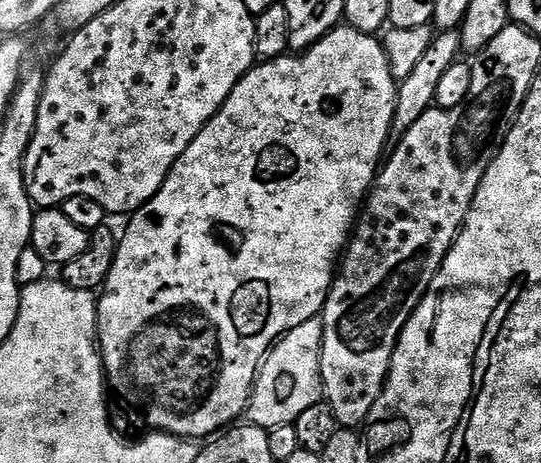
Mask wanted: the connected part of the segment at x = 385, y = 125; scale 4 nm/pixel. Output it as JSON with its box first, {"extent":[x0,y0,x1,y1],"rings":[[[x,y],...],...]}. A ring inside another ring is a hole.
{"extent":[98,24,399,440],"rings":[[[340,24],[336,29],[329,30],[317,44],[310,47],[310,49],[305,52],[298,52],[293,56],[277,58],[271,62],[264,62],[251,68],[251,70],[236,84],[236,88],[228,96],[228,100],[222,105],[220,112],[216,112],[216,116],[205,128],[203,128],[200,132],[200,136],[196,136],[196,140],[192,140],[192,144],[188,144],[184,156],[180,156],[176,160],[176,164],[170,169],[170,175],[164,180],[160,192],[156,192],[156,196],[152,196],[152,200],[148,200],[139,210],[135,210],[133,214],[129,215],[127,222],[130,223],[127,224],[126,231],[120,234],[118,238],[118,251],[114,257],[112,272],[108,272],[106,285],[102,287],[100,297],[98,298],[98,349],[102,352],[102,368],[106,371],[106,381],[109,389],[111,391],[118,390],[119,400],[122,401],[132,413],[139,414],[139,416],[150,425],[149,429],[151,431],[161,432],[163,434],[175,434],[178,438],[206,440],[211,436],[217,435],[219,432],[225,431],[231,424],[237,423],[239,419],[241,419],[238,417],[240,417],[241,414],[243,417],[243,415],[247,413],[250,405],[250,397],[254,391],[254,381],[258,378],[258,368],[266,361],[266,355],[269,354],[270,347],[292,328],[296,328],[300,324],[304,324],[308,320],[312,320],[321,315],[322,308],[326,304],[326,297],[330,291],[330,286],[334,282],[336,263],[339,261],[340,255],[345,251],[352,237],[352,231],[358,221],[359,213],[368,197],[368,191],[373,187],[374,180],[378,176],[378,171],[383,165],[384,155],[388,150],[386,141],[392,138],[392,131],[394,128],[394,113],[396,112],[398,88],[399,83],[394,81],[394,77],[390,71],[390,61],[386,55],[385,45],[383,45],[373,34],[365,34],[351,26]],[[187,308],[197,312],[201,317],[206,318],[214,325],[214,329],[218,332],[218,343],[216,343],[215,346],[138,346],[134,343],[151,322],[165,319],[167,316],[173,315],[175,312],[185,311]]]}

